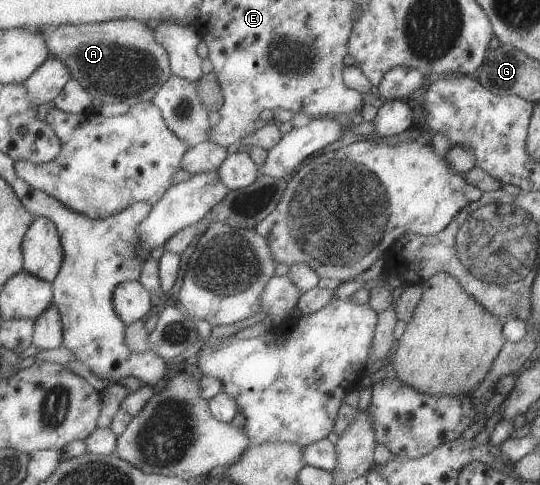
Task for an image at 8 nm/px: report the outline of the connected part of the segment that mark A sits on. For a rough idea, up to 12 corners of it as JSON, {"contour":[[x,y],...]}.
{"contour":[[138,19],[38,29],[94,99],[131,107],[172,78]]}

